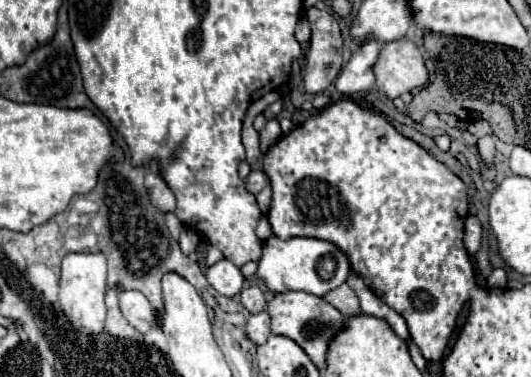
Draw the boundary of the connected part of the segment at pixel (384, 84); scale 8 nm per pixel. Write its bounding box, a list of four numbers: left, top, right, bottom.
[373,38,429,100]

